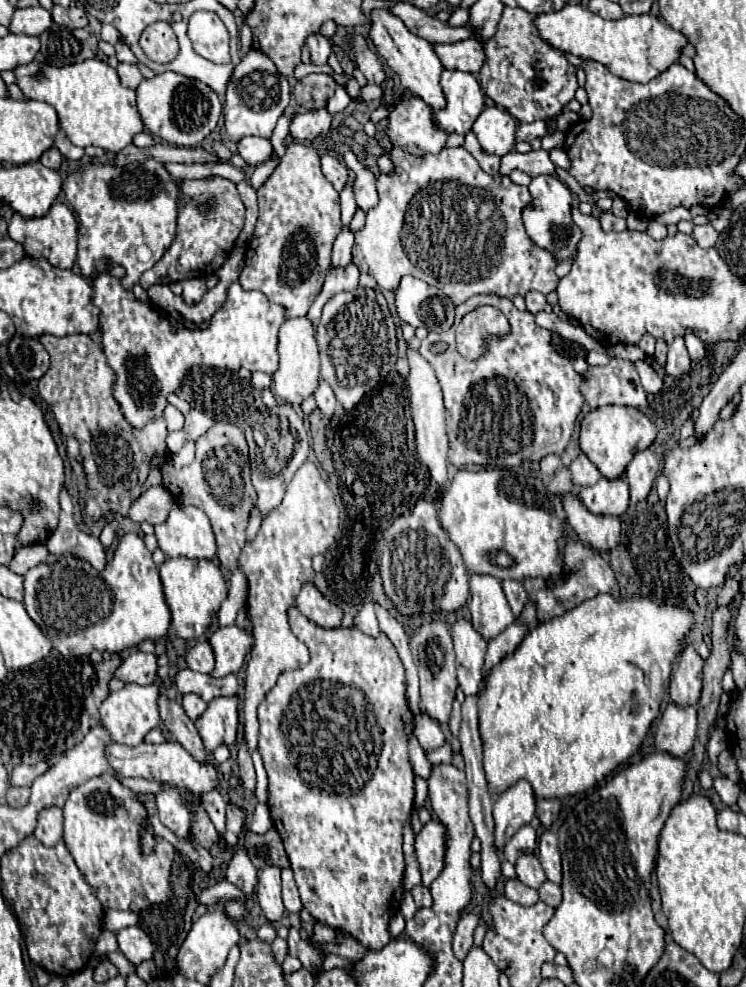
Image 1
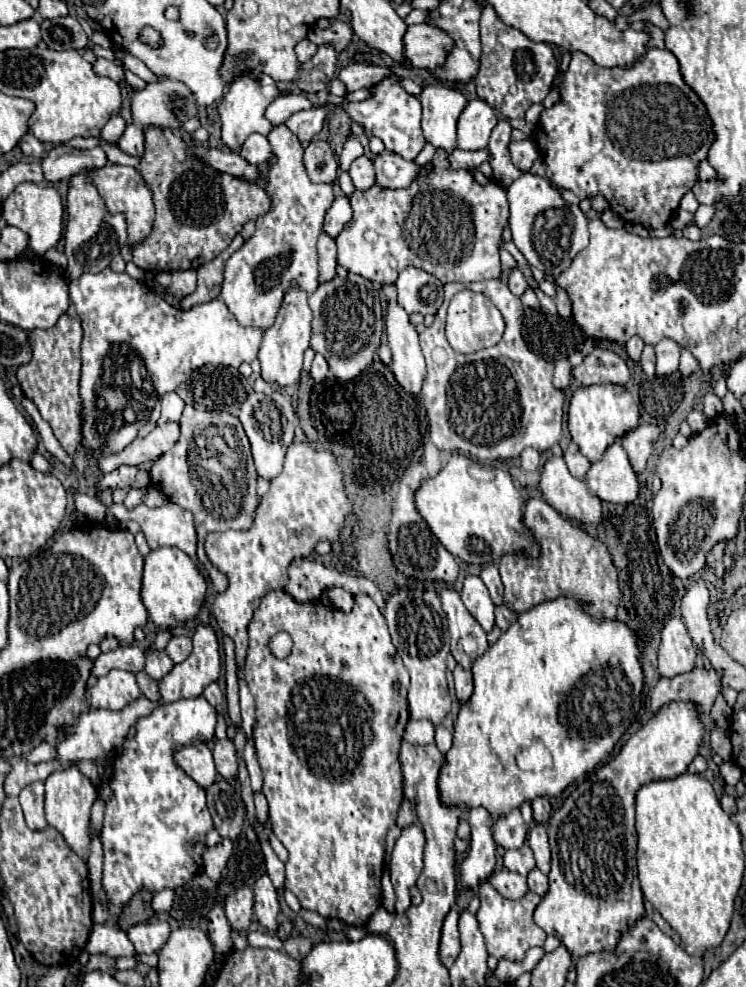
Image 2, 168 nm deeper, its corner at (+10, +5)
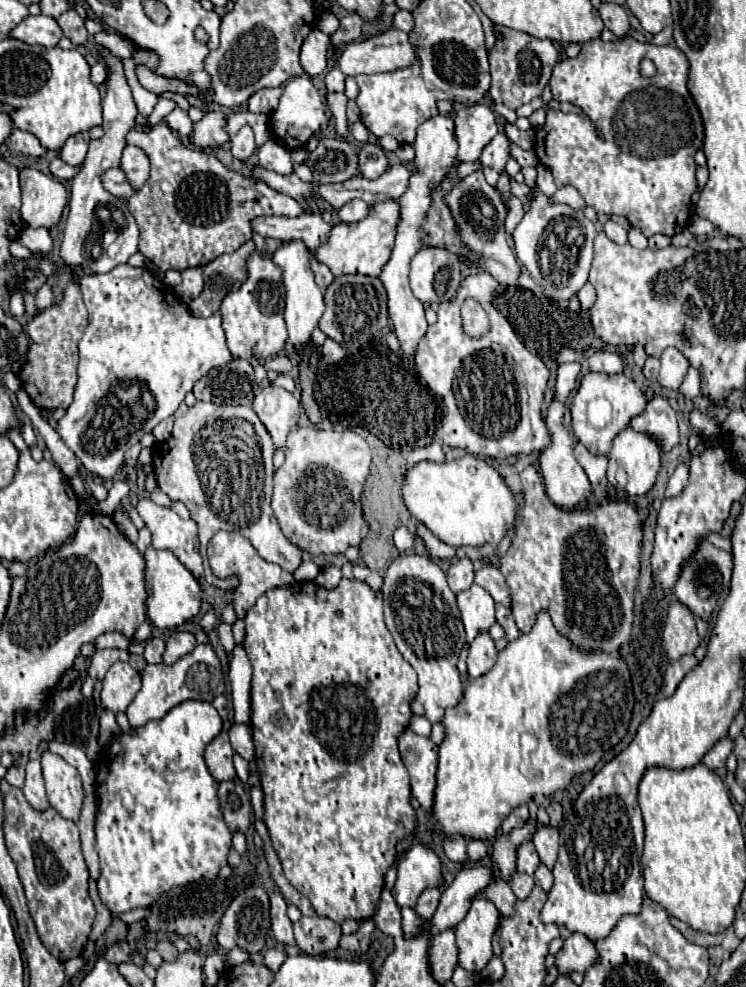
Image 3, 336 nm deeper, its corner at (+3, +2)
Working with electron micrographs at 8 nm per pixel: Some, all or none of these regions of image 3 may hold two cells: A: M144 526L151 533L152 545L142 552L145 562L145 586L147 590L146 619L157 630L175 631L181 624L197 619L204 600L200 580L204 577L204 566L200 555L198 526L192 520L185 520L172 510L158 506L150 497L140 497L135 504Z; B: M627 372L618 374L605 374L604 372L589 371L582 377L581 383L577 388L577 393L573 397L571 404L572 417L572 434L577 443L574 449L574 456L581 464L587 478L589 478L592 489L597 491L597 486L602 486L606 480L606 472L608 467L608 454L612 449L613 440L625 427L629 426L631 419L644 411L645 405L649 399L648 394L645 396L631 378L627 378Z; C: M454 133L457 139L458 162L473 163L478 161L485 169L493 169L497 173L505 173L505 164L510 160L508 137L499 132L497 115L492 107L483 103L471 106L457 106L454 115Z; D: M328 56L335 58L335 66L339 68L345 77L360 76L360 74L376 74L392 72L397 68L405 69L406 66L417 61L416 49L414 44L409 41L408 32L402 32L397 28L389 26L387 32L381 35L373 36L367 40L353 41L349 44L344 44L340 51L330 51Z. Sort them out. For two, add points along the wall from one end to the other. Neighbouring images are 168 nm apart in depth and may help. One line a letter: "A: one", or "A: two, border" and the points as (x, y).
A: two, border (151, 545), (157, 549), (168, 549), (199, 581)
B: two, border (577, 442), (582, 443), (592, 453), (607, 455)
C: two, border (499, 132), (482, 148), (477, 158), (478, 160)
D: one

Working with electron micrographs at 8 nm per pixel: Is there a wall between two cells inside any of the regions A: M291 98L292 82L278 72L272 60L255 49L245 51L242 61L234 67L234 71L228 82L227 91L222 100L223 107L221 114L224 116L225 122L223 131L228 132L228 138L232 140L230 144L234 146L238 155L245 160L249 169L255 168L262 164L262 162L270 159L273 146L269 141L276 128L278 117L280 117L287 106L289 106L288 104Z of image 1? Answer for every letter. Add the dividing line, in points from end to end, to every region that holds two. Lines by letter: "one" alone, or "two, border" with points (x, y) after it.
A: two, border (269, 140), (265, 137), (248, 135), (232, 144)

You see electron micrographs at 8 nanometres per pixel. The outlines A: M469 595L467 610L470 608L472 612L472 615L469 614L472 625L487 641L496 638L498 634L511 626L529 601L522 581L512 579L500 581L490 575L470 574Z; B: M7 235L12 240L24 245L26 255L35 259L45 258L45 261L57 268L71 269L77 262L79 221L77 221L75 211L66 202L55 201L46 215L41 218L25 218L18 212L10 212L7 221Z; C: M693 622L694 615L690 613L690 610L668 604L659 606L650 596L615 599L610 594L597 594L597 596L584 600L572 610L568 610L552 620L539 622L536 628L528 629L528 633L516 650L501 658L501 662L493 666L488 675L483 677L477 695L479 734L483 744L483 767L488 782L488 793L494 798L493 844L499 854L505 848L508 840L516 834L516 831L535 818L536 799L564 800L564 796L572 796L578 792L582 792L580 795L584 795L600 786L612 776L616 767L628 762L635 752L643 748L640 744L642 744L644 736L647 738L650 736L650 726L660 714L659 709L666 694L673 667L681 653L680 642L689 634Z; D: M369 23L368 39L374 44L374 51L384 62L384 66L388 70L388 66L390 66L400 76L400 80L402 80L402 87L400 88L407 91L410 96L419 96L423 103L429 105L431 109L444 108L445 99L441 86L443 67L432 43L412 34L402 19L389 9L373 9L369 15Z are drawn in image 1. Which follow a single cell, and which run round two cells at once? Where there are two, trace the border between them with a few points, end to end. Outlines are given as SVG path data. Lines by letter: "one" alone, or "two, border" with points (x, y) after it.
A: two, border (501, 581), (501, 590), (515, 617)
B: one
C: two, border (494, 798), (520, 779), (527, 781), (537, 798)
D: one

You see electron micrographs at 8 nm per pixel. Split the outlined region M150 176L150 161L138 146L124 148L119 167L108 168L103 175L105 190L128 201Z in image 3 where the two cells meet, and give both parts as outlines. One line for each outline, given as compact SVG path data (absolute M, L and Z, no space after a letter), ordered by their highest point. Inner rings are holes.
M128 145L124 148L119 167L125 172L133 190L140 190L150 176L150 161L138 146Z
M120 167L108 168L103 175L103 183L105 190L118 196L125 201L128 201L136 190L133 190L132 185L129 185L125 172Z

